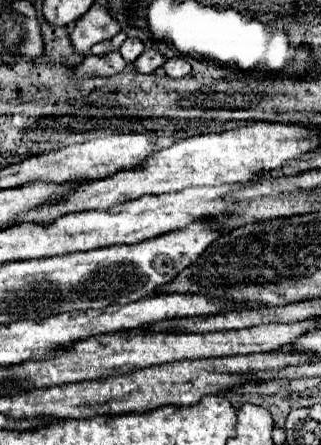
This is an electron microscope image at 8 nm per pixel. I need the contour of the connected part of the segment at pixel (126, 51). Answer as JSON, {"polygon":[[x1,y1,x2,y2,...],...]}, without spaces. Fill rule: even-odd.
{"polygon":[[127,38,127,40,123,42,123,46,119,48,121,56,125,56,127,62,133,62,143,50,145,50,145,42,141,42,139,38]]}

